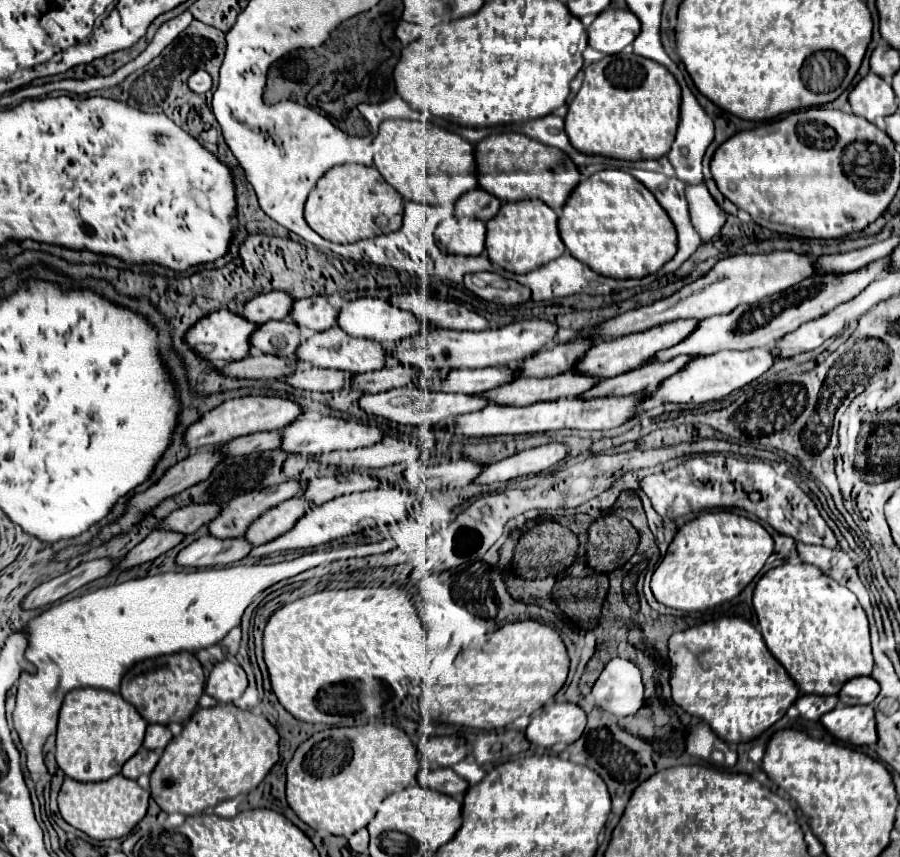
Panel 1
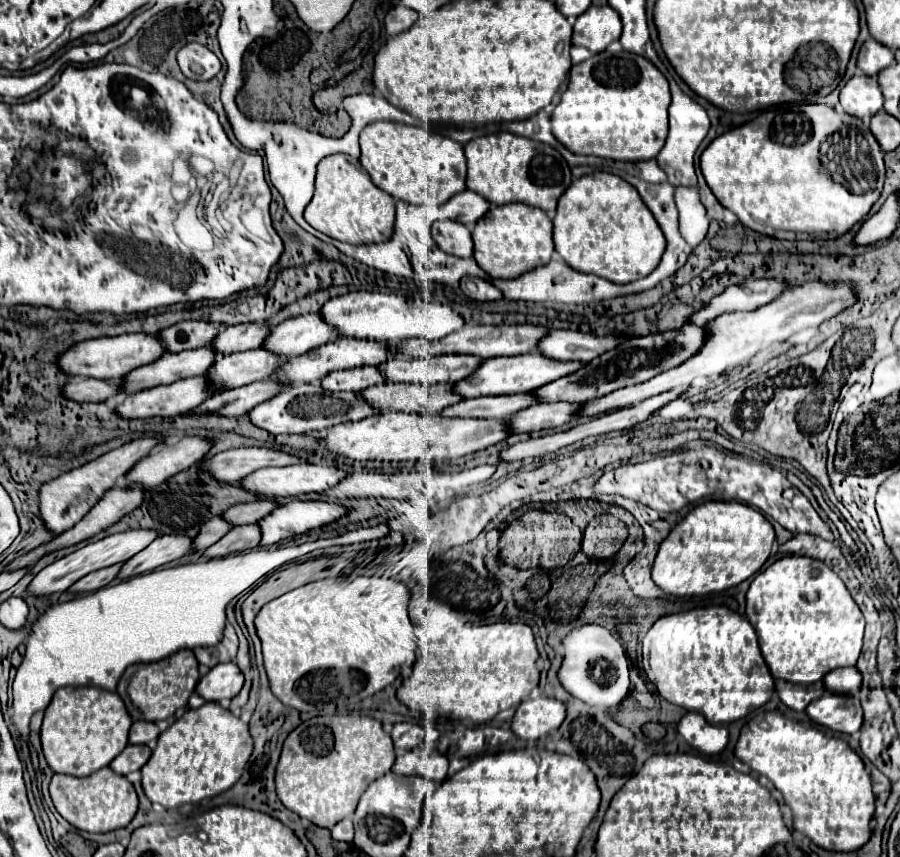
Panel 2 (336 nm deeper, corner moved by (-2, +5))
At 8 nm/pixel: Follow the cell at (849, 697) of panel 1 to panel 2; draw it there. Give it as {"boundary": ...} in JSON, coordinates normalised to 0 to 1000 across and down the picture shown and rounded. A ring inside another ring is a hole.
{"boundary":[[[932,778],[914,790],[917,804],[926,811],[930,811],[930,809],[950,811],[957,802],[957,795],[959,792],[957,792],[954,783],[950,783],[950,778]]]}

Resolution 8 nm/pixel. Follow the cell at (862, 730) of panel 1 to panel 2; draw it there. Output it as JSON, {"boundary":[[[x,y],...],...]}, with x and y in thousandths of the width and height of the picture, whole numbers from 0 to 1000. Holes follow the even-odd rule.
{"boundary":[[[917,809],[897,825],[897,834],[906,844],[917,846],[932,855],[950,855],[959,844],[954,813],[946,813],[946,811]]]}

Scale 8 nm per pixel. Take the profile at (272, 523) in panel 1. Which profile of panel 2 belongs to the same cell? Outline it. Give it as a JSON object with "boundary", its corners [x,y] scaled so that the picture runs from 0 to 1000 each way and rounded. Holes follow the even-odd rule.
{"boundary":[[[270,613],[270,615],[259,615],[250,627],[246,627],[241,634],[230,638],[226,643],[228,650],[250,650],[257,645],[268,645],[274,641],[281,641],[288,636],[290,620],[286,613]]]}

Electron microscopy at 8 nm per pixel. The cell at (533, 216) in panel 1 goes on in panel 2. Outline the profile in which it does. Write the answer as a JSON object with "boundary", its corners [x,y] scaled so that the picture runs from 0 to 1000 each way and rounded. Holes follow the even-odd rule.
{"boundary":[[[581,237],[548,239],[546,246],[541,246],[541,251],[537,251],[537,256],[532,256],[528,263],[526,284],[526,300],[543,323],[572,326],[574,321],[586,319],[612,302],[612,256],[606,251],[606,246]]]}

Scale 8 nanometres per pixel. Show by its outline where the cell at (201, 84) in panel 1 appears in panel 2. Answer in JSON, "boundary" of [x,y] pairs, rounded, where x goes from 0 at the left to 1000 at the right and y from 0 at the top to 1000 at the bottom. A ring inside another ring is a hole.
{"boundary":[[[208,50],[203,57],[199,57],[197,71],[201,83],[210,92],[219,92],[219,95],[232,95],[246,81],[246,71],[241,69],[241,64],[223,50]]]}

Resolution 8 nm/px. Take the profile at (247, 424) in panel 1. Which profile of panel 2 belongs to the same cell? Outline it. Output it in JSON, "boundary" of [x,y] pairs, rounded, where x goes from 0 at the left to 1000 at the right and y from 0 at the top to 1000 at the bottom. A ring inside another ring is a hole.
{"boundary":[[[168,510],[150,512],[146,517],[134,519],[132,524],[126,524],[126,526],[108,533],[106,538],[94,540],[92,545],[86,545],[77,552],[70,552],[63,559],[48,564],[48,568],[43,571],[43,601],[46,601],[52,620],[59,624],[66,624],[66,622],[79,617],[83,610],[88,610],[99,599],[99,594],[114,580],[117,573],[121,573],[134,564],[134,557],[141,552],[141,545],[146,545],[146,540],[150,540],[150,536],[157,536],[159,531],[163,531],[163,526],[168,526],[168,522],[172,522],[174,517],[177,515],[168,512]]]}

